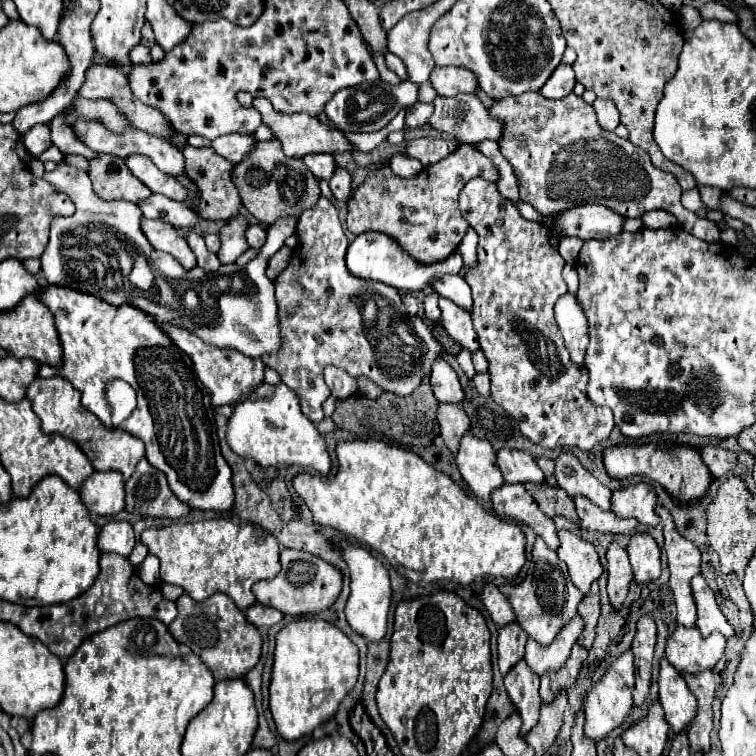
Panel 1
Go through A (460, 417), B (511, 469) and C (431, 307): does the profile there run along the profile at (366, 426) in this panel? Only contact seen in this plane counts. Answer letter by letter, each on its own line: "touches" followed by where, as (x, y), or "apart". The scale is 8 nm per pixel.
A: touches (437, 419)
B: apart
C: apart

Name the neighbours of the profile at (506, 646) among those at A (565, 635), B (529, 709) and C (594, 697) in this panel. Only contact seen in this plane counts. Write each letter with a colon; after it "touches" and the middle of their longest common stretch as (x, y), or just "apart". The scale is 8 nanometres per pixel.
A: touches (524, 646)
B: touches (513, 666)
C: apart

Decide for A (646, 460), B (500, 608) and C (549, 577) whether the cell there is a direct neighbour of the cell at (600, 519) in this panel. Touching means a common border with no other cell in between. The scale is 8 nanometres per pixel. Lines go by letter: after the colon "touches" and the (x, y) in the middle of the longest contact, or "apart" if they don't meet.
A: apart
B: apart
C: apart

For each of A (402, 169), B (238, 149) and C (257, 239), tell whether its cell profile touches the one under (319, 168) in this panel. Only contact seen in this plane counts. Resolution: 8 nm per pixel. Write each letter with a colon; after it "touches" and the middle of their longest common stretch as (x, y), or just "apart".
A: apart
B: apart
C: apart

